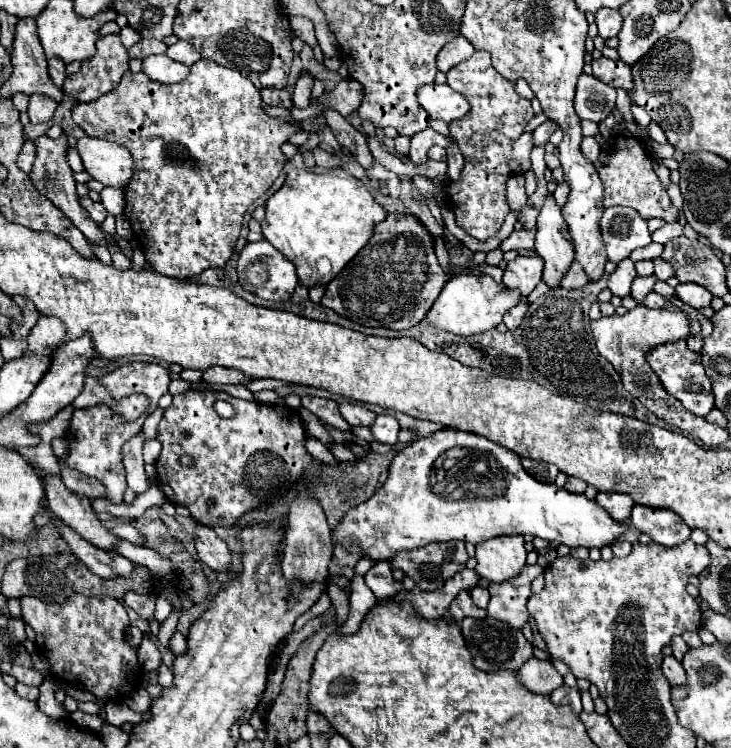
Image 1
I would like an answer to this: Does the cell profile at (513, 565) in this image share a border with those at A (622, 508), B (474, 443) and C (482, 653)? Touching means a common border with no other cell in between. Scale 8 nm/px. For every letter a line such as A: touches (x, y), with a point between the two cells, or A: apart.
A: apart
B: touches (498, 536)
C: apart

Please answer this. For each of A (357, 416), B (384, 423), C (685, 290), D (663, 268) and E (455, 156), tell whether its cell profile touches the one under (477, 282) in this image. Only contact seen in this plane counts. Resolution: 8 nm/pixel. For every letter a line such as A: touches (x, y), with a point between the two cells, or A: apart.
A: apart
B: apart
C: apart
D: apart
E: apart

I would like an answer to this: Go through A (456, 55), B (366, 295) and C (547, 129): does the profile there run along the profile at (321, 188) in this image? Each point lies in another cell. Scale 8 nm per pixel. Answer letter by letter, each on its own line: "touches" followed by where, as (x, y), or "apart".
A: apart
B: touches (358, 250)
C: apart

